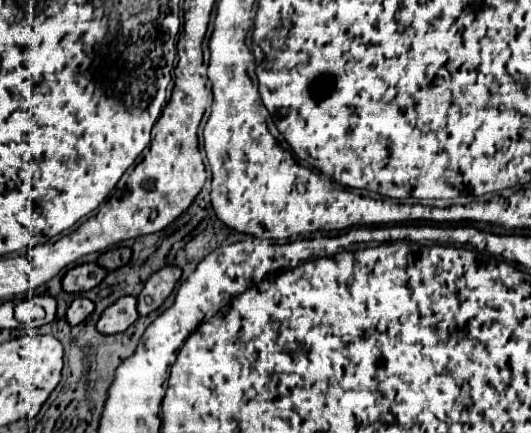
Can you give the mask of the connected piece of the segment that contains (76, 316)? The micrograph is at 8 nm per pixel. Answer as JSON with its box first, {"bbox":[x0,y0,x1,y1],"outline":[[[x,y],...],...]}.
{"bbox":[66,297,94,327],"outline":[[[76,297],[76,299],[72,301],[72,305],[68,307],[66,319],[68,319],[68,323],[74,327],[74,325],[82,323],[92,311],[94,311],[94,303],[92,303],[90,299],[86,299],[86,297]]]}

